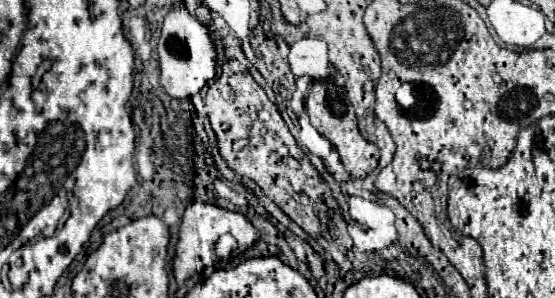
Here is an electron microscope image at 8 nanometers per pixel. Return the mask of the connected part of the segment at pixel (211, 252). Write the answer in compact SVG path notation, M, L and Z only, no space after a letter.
M194 202L186 206L186 212L182 216L182 226L180 226L180 240L176 246L176 258L174 258L174 276L178 282L184 282L194 274L204 272L204 268L210 268L218 262L214 244L222 234L232 234L238 240L240 252L250 250L260 236L258 230L240 212L230 212L230 210L224 210L212 204L202 204L202 202Z

